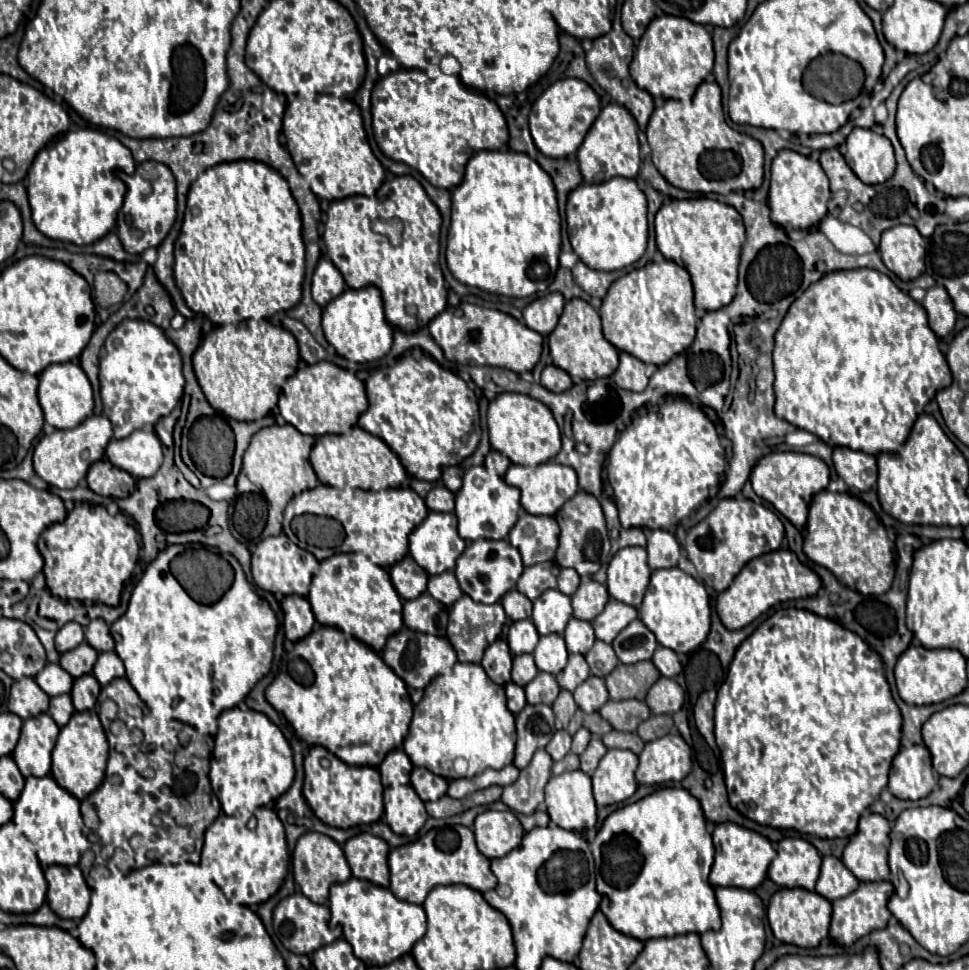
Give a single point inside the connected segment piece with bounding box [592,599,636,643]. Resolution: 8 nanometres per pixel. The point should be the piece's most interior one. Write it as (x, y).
(616, 615)

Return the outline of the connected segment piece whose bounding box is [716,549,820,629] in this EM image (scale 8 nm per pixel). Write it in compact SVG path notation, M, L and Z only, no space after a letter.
M778 549L762 557L752 559L732 581L732 585L722 591L716 599L716 613L726 629L742 629L750 625L756 617L766 613L772 605L802 597L812 597L820 589L820 577L802 565L790 549Z

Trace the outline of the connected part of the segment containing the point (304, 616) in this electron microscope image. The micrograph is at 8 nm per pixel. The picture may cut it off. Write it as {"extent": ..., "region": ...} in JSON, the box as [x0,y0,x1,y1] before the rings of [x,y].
{"extent":[280,595,314,643],"region":[[[290,595],[290,597],[284,597],[280,605],[284,611],[286,637],[292,643],[304,639],[314,627],[314,613],[310,609],[308,599],[300,597],[300,595]]]}

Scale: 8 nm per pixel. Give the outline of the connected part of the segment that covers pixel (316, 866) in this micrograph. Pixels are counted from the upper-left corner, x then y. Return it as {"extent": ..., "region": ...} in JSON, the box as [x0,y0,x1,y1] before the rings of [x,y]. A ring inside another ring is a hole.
{"extent":[292,833,352,905],"region":[[[306,833],[304,837],[300,837],[300,841],[296,843],[294,855],[292,855],[292,873],[294,879],[300,887],[300,891],[314,903],[326,905],[328,901],[328,889],[334,883],[344,883],[352,877],[346,857],[342,853],[342,847],[336,845],[336,841],[332,841],[330,837],[324,837],[322,833]]]}

